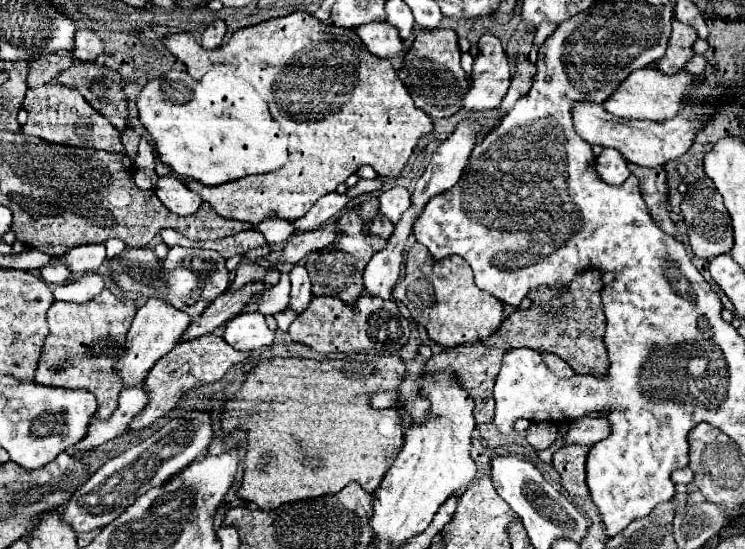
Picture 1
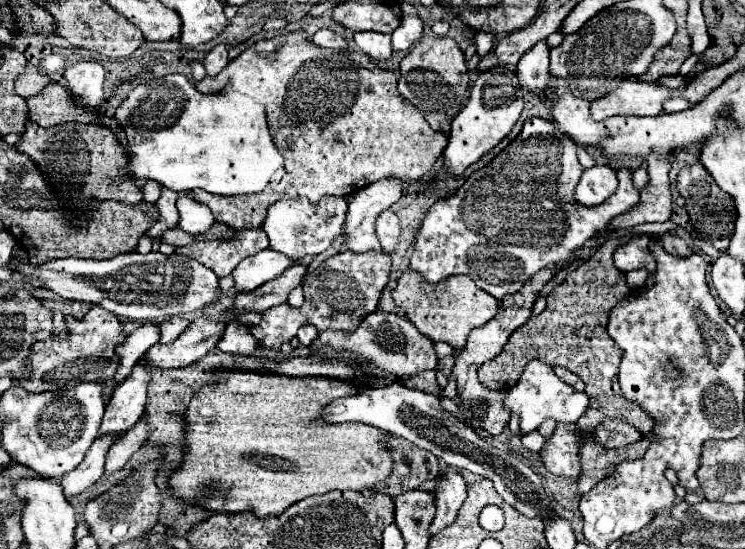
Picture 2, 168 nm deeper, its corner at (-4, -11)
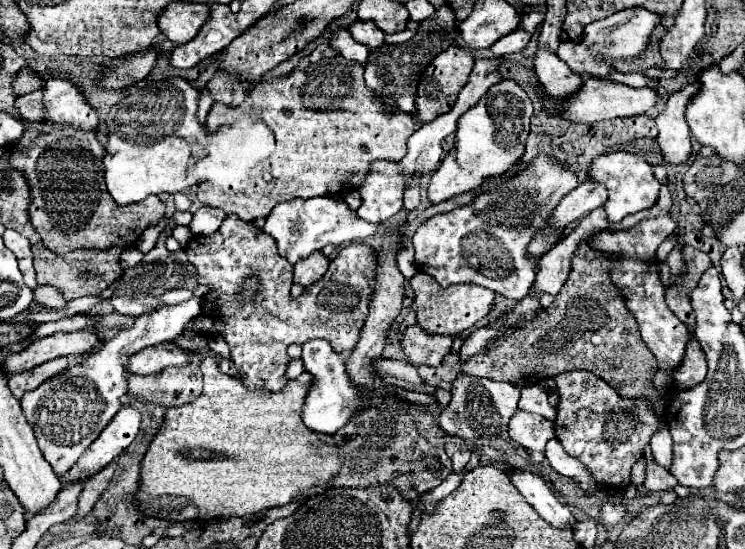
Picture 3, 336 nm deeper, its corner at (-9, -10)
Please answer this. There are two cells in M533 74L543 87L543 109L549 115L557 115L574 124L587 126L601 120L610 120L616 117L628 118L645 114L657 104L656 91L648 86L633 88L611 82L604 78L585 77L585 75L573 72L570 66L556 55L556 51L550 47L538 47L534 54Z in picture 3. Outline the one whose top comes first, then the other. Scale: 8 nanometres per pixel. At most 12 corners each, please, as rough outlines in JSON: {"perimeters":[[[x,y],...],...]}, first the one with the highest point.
{"perimeters":[[[547,45],[538,47],[533,74],[556,99],[579,90],[585,75],[573,72]],[[587,77],[566,99],[545,92],[543,109],[587,126],[645,114],[658,95]]]}

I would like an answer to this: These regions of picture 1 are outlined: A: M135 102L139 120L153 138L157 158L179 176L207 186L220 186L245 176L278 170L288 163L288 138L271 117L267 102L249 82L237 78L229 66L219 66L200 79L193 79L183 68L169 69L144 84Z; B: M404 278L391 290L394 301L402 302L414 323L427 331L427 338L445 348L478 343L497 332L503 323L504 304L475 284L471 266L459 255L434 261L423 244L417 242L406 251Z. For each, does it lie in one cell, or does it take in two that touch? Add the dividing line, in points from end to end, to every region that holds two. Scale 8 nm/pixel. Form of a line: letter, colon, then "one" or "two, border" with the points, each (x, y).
A: one
B: one

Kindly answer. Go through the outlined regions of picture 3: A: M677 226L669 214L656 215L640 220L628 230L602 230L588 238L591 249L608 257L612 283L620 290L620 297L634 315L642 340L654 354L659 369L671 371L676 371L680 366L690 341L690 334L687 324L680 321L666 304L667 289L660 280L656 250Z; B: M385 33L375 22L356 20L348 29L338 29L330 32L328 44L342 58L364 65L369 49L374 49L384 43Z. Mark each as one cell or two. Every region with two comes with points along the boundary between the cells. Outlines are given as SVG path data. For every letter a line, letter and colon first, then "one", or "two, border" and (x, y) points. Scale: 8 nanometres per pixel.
A: one
B: two, border (348, 29), (347, 32), (368, 49)

